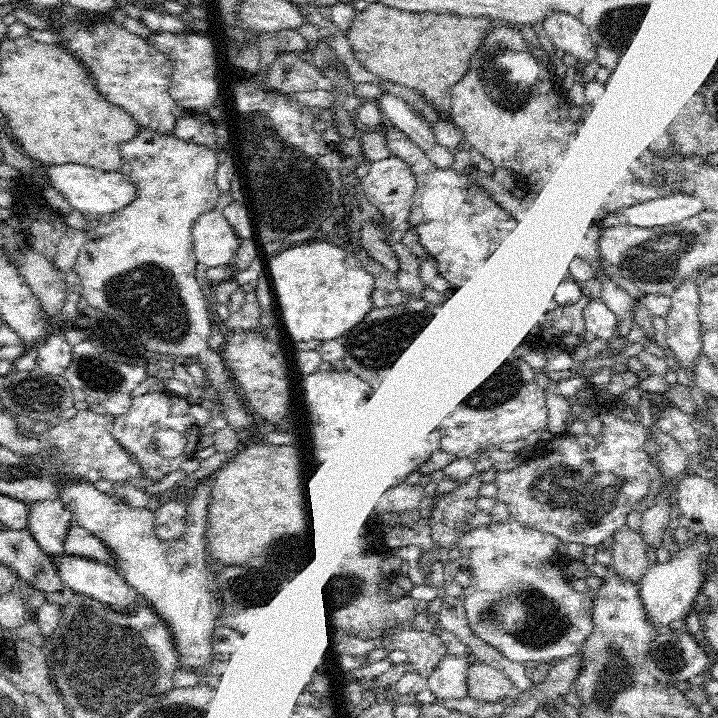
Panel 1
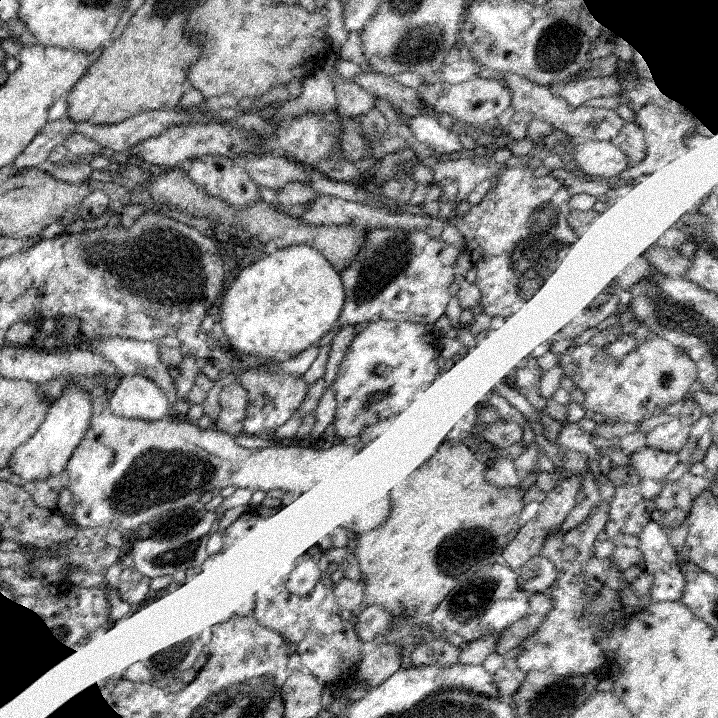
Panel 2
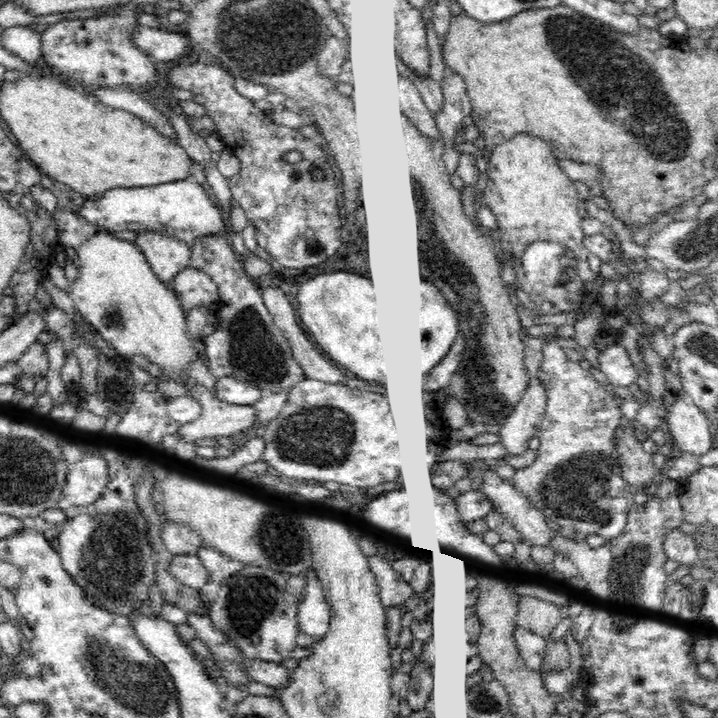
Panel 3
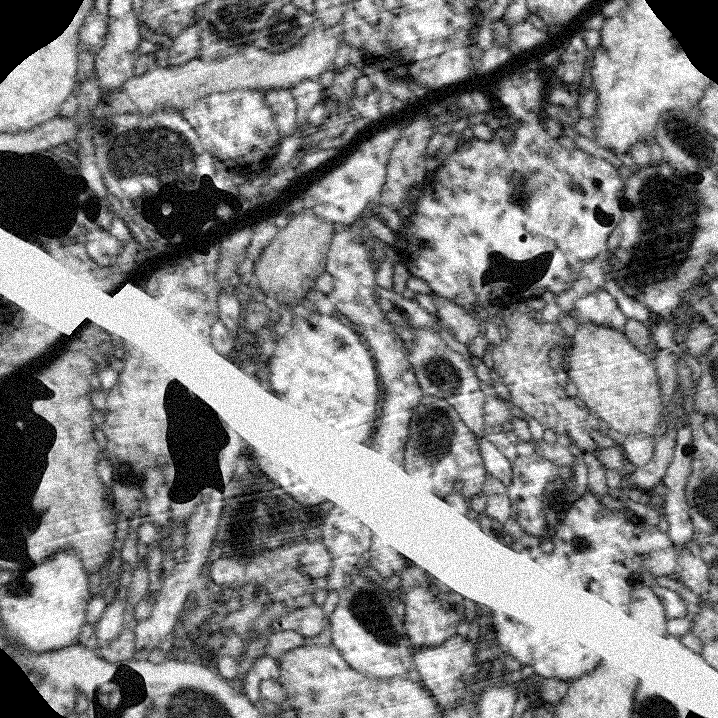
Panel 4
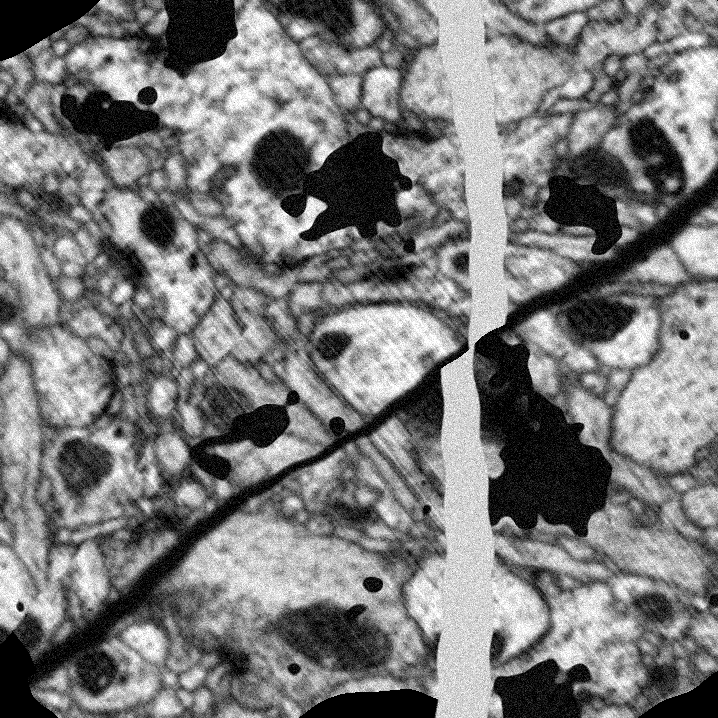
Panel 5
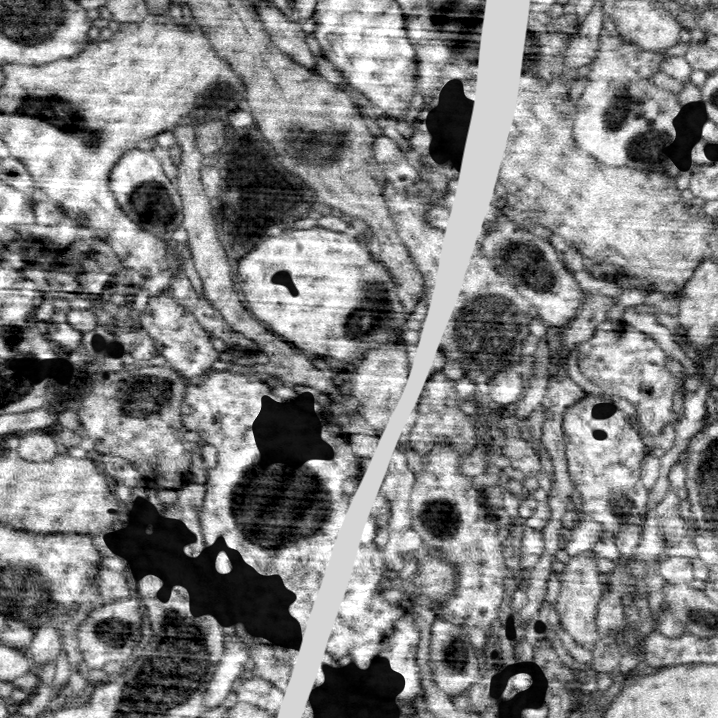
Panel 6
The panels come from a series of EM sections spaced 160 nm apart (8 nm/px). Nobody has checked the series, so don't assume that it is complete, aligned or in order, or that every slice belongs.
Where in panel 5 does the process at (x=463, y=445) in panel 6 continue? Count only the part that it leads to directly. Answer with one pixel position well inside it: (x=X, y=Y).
(x=219, y=339)

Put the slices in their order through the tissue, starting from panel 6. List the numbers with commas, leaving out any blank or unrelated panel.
6, 5, 4, 3, 2, 1

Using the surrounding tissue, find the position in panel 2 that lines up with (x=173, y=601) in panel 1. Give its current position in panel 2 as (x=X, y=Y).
(x=429, y=649)

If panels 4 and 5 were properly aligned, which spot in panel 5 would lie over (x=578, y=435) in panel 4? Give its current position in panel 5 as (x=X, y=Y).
(x=551, y=133)

